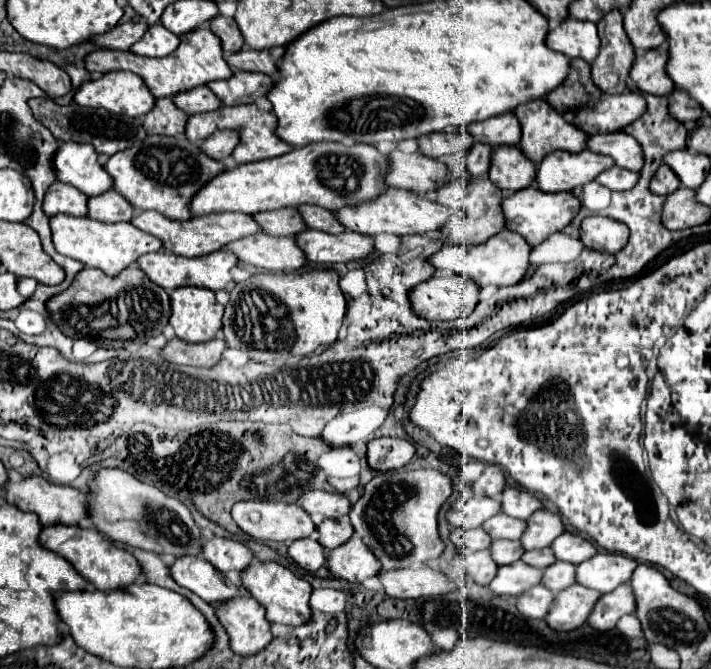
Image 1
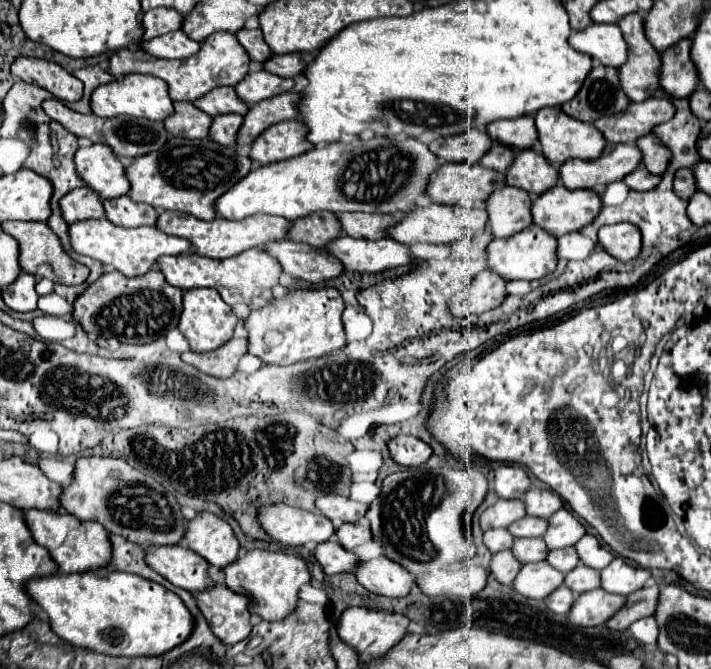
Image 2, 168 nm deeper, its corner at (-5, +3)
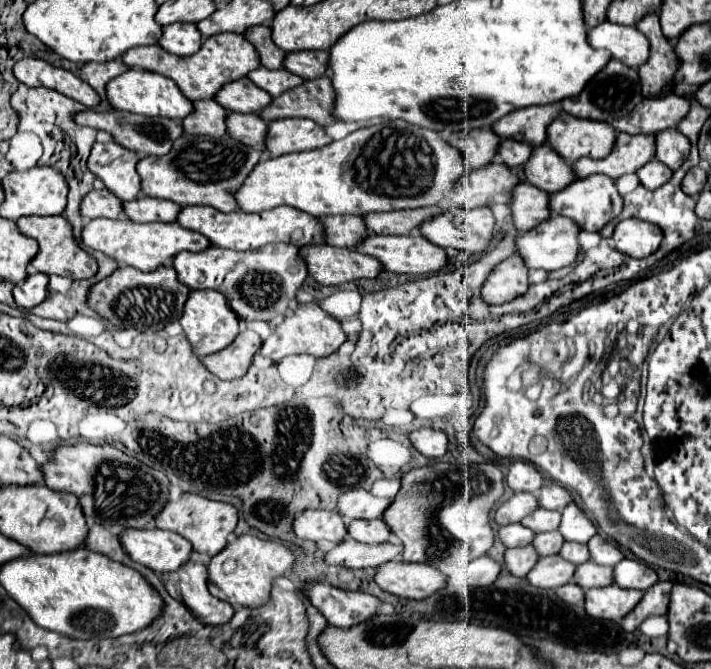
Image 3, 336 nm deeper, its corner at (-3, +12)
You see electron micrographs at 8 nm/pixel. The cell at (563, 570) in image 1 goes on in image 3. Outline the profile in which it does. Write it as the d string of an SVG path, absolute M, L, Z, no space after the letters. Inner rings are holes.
M589 560L589 562L581 564L581 566L577 566L573 582L577 582L583 590L599 588L599 586L609 586L609 584L613 584L613 568L599 566L599 564L593 564Z

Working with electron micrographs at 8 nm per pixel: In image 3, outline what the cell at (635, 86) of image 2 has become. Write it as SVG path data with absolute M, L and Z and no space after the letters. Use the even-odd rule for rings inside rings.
M655 14L645 16L637 24L637 30L643 32L651 42L651 56L639 68L643 96L655 98L655 96L663 94L665 88L669 90L669 86L673 84L673 76L679 68L679 56L675 54L673 44L663 36L663 32L659 28L659 16L655 16Z

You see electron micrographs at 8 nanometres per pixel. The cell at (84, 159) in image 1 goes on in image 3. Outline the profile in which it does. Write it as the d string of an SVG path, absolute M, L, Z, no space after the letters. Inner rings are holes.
M95 142L87 166L97 178L101 178L105 182L109 192L113 192L117 198L127 202L127 200L135 200L139 196L139 192L141 192L141 178L137 176L137 170L135 170L137 162L139 162L139 156L135 152L123 148L117 142L107 142L107 144Z

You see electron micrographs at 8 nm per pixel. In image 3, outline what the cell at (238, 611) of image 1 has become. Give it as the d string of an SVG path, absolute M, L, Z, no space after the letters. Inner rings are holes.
M187 562L179 570L165 574L165 588L169 596L185 602L189 612L203 624L219 626L231 620L233 606L217 600L207 590L207 566L199 562Z

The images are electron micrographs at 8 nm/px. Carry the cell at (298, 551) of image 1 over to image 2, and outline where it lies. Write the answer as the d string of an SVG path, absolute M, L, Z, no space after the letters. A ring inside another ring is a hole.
M333 535L329 541L325 543L319 543L313 551L317 563L323 567L325 575L337 575L337 573L343 573L343 571L353 571L355 565L359 563L359 559L345 551L339 543L337 543L335 535Z

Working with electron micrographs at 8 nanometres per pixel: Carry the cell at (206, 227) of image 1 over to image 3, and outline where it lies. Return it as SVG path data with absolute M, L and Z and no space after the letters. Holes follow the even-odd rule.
M185 206L179 212L177 222L185 226L187 230L207 236L213 242L213 246L231 248L231 250L255 250L273 242L289 242L289 244L295 244L297 248L303 248L309 244L325 244L325 232L323 232L321 220L289 206L277 206L257 214L247 214L241 210L233 214L223 214L211 206Z

